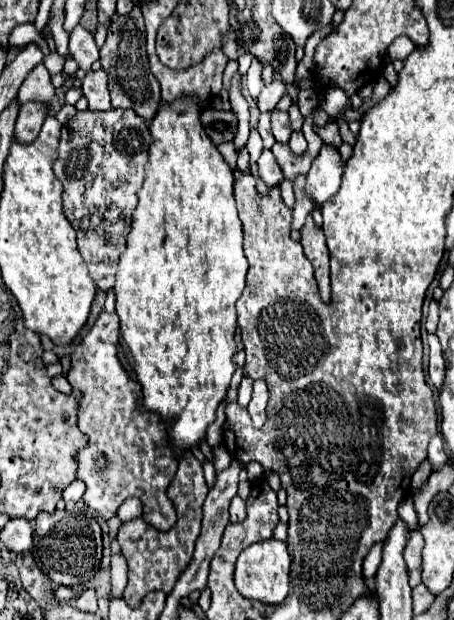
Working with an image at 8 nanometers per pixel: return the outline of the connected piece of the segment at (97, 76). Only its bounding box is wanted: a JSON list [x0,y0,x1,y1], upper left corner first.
[82,70,110,110]

